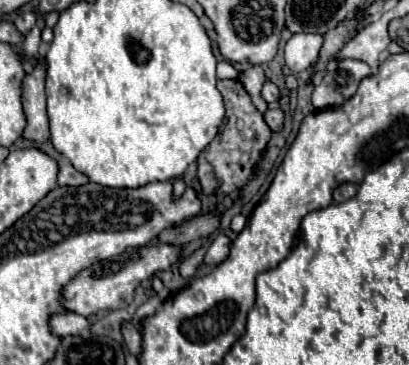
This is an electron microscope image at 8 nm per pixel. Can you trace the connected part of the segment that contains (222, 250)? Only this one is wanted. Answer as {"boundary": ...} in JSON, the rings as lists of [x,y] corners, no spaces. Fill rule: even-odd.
{"boundary":[[[225,235],[215,237],[215,241],[213,241],[211,247],[207,249],[203,261],[205,261],[207,265],[219,265],[219,263],[223,263],[223,261],[227,259],[229,251],[231,251],[231,239],[225,237]]]}

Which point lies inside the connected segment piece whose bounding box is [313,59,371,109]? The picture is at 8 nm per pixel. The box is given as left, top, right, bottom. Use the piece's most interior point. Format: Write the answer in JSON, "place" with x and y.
{"place":[337,86]}

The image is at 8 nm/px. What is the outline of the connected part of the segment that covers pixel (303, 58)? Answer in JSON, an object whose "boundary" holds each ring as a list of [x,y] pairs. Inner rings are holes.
{"boundary":[[[311,33],[293,35],[285,45],[285,63],[291,69],[291,73],[299,73],[311,67],[317,61],[321,45],[323,45],[321,35]]]}

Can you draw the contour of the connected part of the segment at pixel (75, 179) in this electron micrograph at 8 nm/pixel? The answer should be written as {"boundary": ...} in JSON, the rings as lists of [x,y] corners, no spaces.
{"boundary":[[[61,161],[59,163],[59,175],[57,175],[57,183],[59,185],[71,185],[71,187],[79,187],[79,185],[85,185],[89,179],[79,173],[69,161]]]}

